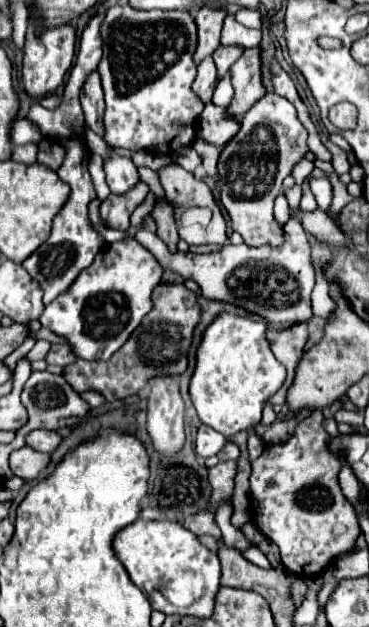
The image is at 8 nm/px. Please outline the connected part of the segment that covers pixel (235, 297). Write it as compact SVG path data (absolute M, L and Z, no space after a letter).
M290 217L290 221L284 225L286 243L280 249L272 249L268 245L264 247L248 247L242 245L230 245L226 243L218 251L210 251L204 255L196 253L182 253L182 251L170 251L164 241L152 231L138 231L134 235L140 245L144 245L156 261L160 261L162 269L176 271L184 279L192 279L200 287L200 295L210 301L220 303L232 303L236 307L242 307L254 315L260 315L266 319L266 323L302 323L308 321L312 313L310 305L310 293L314 289L314 265L310 261L310 245L304 227L300 225L298 217Z

